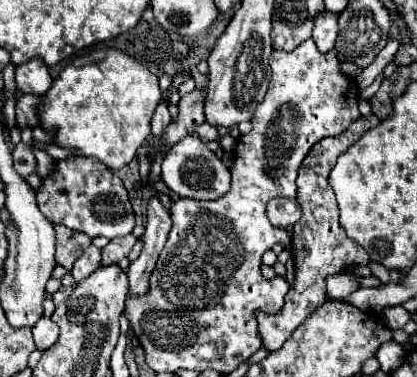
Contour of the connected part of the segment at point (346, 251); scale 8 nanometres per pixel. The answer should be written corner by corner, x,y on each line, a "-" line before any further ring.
374,114
362,116
348,130
344,130
340,136
324,138
322,142
318,142
318,146
314,146
314,150
310,150
310,154
304,158
304,162
298,170
296,200
302,208
302,218
294,224
294,234
292,234
292,254
294,254
294,262
296,262
294,288
286,294
286,304
282,306
282,310
278,314
274,314
274,316
264,314
264,312
258,314
258,330
262,334
262,344
270,352
278,350
290,338
294,328
298,328
318,306
324,304
324,296
326,296
324,278
326,276
340,274
340,272
346,272
350,266
370,262
370,256
366,254
366,250
362,250
362,246
352,242
338,222
340,214
338,214
334,190
328,184
328,174
330,174
330,168
334,166
336,158
342,152
346,152
348,146
354,144
366,130
378,126
378,122
380,120
374,118

